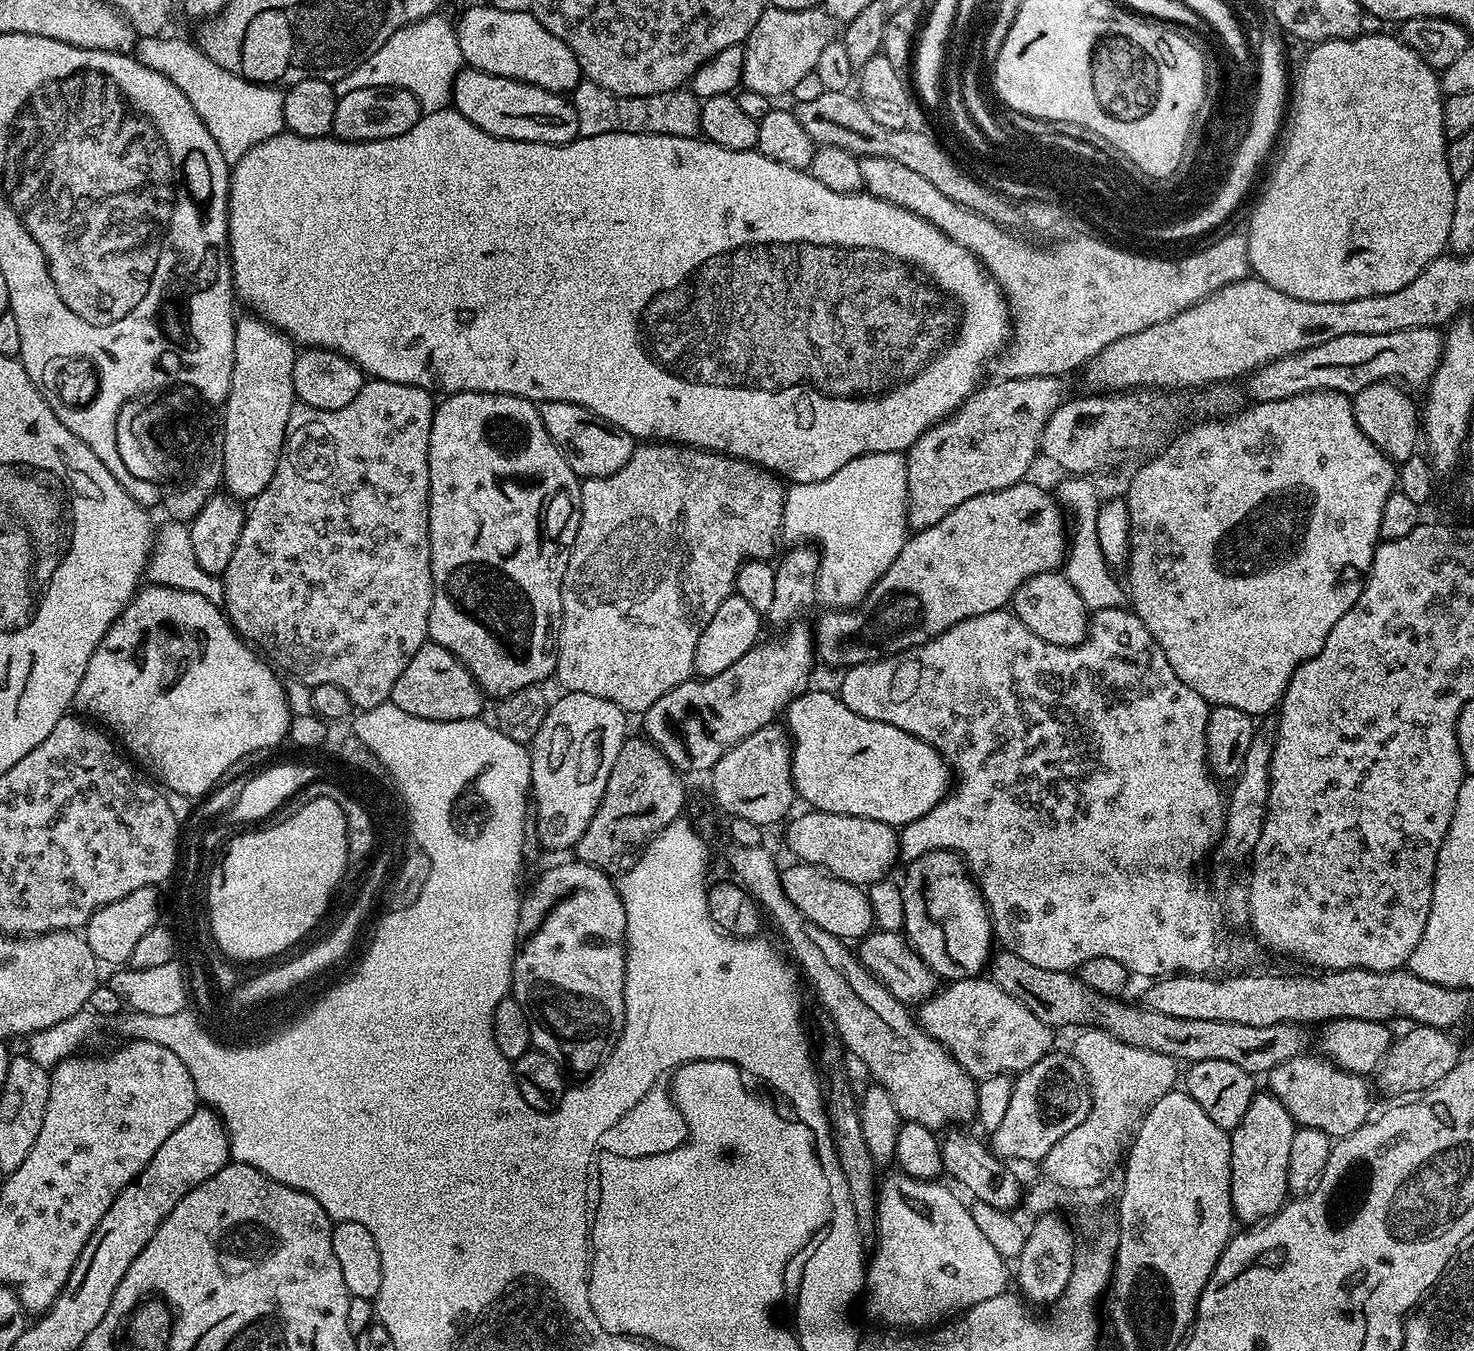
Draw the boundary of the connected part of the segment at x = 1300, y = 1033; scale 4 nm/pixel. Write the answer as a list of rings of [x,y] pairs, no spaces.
[[[997,951],[990,960],[990,979],[997,984],[1010,998],[1018,998],[1034,1018],[1042,1018],[1049,1028],[1059,1030],[1068,1028],[1071,1024],[1077,1024],[1077,1029],[1099,1030],[1108,1032],[1114,1038],[1118,1038],[1127,1044],[1133,1044],[1146,1050],[1161,1052],[1167,1056],[1173,1056],[1178,1062],[1188,1060],[1189,1065],[1207,1060],[1218,1062],[1234,1062],[1234,1066],[1242,1066],[1242,1070],[1253,1074],[1266,1074],[1274,1066],[1286,1062],[1290,1058],[1301,1055],[1304,1048],[1305,1029],[1298,1024],[1275,1024],[1274,1026],[1242,1026],[1238,1022],[1218,1022],[1217,1020],[1199,1020],[1198,1018],[1170,1018],[1166,1014],[1153,1012],[1147,1006],[1135,1008],[1132,1004],[1123,1004],[1120,998],[1101,996],[1093,988],[1089,988],[1083,980],[1077,978],[1072,972],[1059,972],[1058,970],[1042,970],[1026,958],[1018,958],[1018,954]]]

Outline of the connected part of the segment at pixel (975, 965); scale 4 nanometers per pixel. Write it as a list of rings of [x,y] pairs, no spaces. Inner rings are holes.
[[[930,850],[917,860],[907,861],[906,868],[908,873],[902,879],[902,932],[912,949],[941,981],[979,977],[994,952],[992,919],[962,857],[950,850]]]

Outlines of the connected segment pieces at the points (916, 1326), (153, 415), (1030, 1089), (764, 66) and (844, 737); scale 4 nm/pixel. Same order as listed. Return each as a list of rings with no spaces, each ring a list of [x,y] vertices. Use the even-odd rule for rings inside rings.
[[[893,1171],[893,1176],[888,1176],[879,1181],[876,1193],[876,1226],[878,1235],[875,1237],[876,1253],[868,1264],[868,1273],[864,1276],[862,1284],[862,1300],[864,1296],[864,1312],[876,1324],[885,1324],[888,1330],[928,1330],[957,1314],[965,1312],[967,1308],[978,1306],[978,1302],[986,1302],[986,1298],[998,1298],[998,1294],[1009,1291],[1010,1264],[1002,1254],[994,1248],[993,1243],[978,1230],[977,1223],[971,1217],[971,1210],[967,1203],[960,1201],[946,1185],[936,1180],[916,1180],[913,1176],[905,1176],[903,1172]]]
[[[173,387],[153,400],[156,400],[153,404],[144,405],[133,398],[120,407],[121,415],[116,419],[118,458],[122,458],[122,466],[131,479],[145,480],[158,489],[162,504],[164,500],[164,508],[173,521],[191,522],[211,496],[217,495],[218,490],[212,484],[220,488],[221,483],[217,482],[216,476],[224,479],[222,428],[208,401],[190,387]]]
[[[1067,1051],[1047,1052],[1041,1060],[1034,1062],[1034,1066],[1015,1077],[1010,1107],[1006,1109],[998,1130],[990,1134],[991,1151],[1005,1161],[1043,1161],[1058,1138],[1070,1134],[1074,1126],[1082,1123],[1091,1105],[1092,1095],[1088,1092],[1088,1079],[1084,1077],[1083,1066]]]
[[[765,7],[743,45],[743,87],[769,98],[789,95],[799,79],[815,71],[823,47],[835,39],[837,32],[838,22],[823,7],[802,11]]]
[[[809,690],[803,692],[798,698],[794,698],[788,703],[786,717],[788,716],[787,731],[790,733],[792,745],[792,782],[795,788],[795,795],[805,800],[809,809],[818,812],[829,812],[830,814],[850,814],[858,818],[874,818],[874,822],[886,822],[893,826],[903,826],[922,818],[930,811],[937,801],[943,799],[948,790],[947,761],[941,756],[940,752],[934,746],[930,746],[922,738],[910,734],[906,730],[898,730],[898,726],[890,726],[886,722],[874,722],[870,718],[862,718],[862,714],[854,714],[846,702],[840,700],[835,691],[832,692],[815,692]]]

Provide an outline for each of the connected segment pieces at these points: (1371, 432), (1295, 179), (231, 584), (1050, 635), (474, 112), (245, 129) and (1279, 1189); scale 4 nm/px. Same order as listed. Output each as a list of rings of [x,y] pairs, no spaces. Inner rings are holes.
[[[1379,380],[1351,397],[1354,418],[1362,434],[1366,434],[1366,438],[1370,438],[1370,442],[1378,446],[1382,455],[1393,462],[1399,462],[1414,455],[1417,451],[1416,440],[1418,444],[1422,436],[1422,428],[1418,423],[1417,401],[1415,404],[1407,394],[1409,395],[1399,383]]]
[[[1369,31],[1367,34],[1355,36],[1352,40],[1323,40],[1321,44],[1309,47],[1308,57],[1300,64],[1300,73],[1296,76],[1296,89],[1291,89],[1290,103],[1286,108],[1286,119],[1282,124],[1282,140],[1284,136],[1284,145],[1280,148],[1280,157],[1276,160],[1276,165],[1272,168],[1272,177],[1268,180],[1268,185],[1264,188],[1264,193],[1260,196],[1260,201],[1256,204],[1256,209],[1252,212],[1252,217],[1248,220],[1248,229],[1246,235],[1248,238],[1248,267],[1259,279],[1266,281],[1274,290],[1286,294],[1290,298],[1298,298],[1302,302],[1354,302],[1354,298],[1370,298],[1371,296],[1385,296],[1394,294],[1394,290],[1402,290],[1402,286],[1410,286],[1422,270],[1448,248],[1448,239],[1450,238],[1450,218],[1454,218],[1454,198],[1456,197],[1457,181],[1450,178],[1450,170],[1446,166],[1446,150],[1448,145],[1444,135],[1444,91],[1440,88],[1440,77],[1437,69],[1430,67],[1422,57],[1410,46],[1406,46],[1399,35],[1383,36],[1380,32]]]
[[[372,378],[365,382],[362,390],[358,390],[358,395],[354,398],[354,402],[349,402],[347,406],[342,406],[342,410],[318,410],[314,406],[306,406],[297,402],[290,410],[290,422],[286,422],[286,438],[282,446],[280,461],[274,470],[274,478],[270,478],[270,486],[266,486],[266,490],[262,490],[262,494],[258,494],[256,499],[251,501],[244,517],[244,525],[242,526],[242,534],[238,538],[238,546],[234,546],[234,558],[230,558],[230,566],[226,566],[222,577],[224,585],[223,611],[226,613],[229,623],[247,643],[259,649],[273,665],[279,666],[281,664],[289,677],[295,677],[308,685],[325,684],[326,686],[338,686],[342,690],[346,690],[353,709],[356,710],[389,703],[394,690],[394,682],[398,682],[398,674],[402,674],[402,670],[406,670],[406,666],[410,666],[410,658],[414,658],[414,654],[418,654],[418,650],[428,640],[428,615],[432,605],[432,563],[430,562],[430,522],[428,521],[428,499],[430,498],[428,451],[430,450],[430,426],[432,425],[437,405],[437,401],[432,400],[432,396],[433,393],[426,388]]]
[[[1063,571],[1043,572],[1034,574],[1012,596],[1010,611],[1013,616],[1017,616],[1038,638],[1050,642],[1054,646],[1066,646],[1073,648],[1075,644],[1080,644],[1088,636],[1088,622],[1090,610],[1078,598],[1078,590],[1070,586],[1070,582],[1064,577]]]
[[[475,70],[461,71],[452,84],[451,107],[462,114],[474,126],[486,130],[486,134],[495,136],[497,140],[521,140],[522,142],[542,142],[543,144],[568,144],[580,136],[578,130],[578,114],[574,114],[574,106],[567,95],[542,90],[533,84],[521,80],[502,78],[494,74]]]
[[[170,35],[143,37],[137,43],[134,55],[147,68],[170,78],[170,82],[174,82],[174,86],[178,86],[178,90],[186,94],[198,118],[202,118],[206,130],[210,130],[214,142],[218,142],[229,165],[236,165],[255,144],[266,142],[266,138],[277,136],[282,131],[284,92],[279,87],[242,80],[233,72],[227,72],[225,68],[215,64],[193,41],[191,44],[188,40],[179,40]]]
[[[1267,1090],[1253,1096],[1242,1122],[1231,1129],[1232,1173],[1230,1198],[1232,1215],[1241,1225],[1256,1226],[1276,1215],[1289,1199],[1288,1171],[1290,1146],[1294,1143],[1297,1124],[1290,1118],[1286,1106]]]

